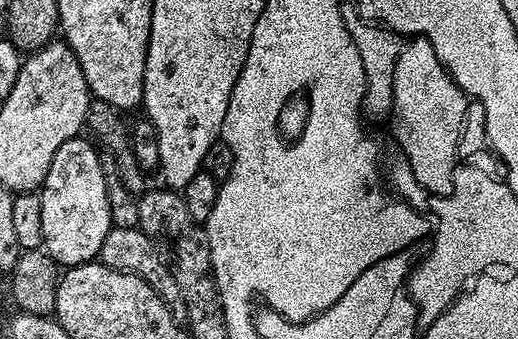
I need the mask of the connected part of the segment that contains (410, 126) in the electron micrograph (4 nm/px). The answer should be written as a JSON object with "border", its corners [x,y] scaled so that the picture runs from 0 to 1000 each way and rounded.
{"border":[[[799,109],[776,139],[759,233],[766,413],[801,525],[838,581],[867,578],[876,560],[884,419],[903,298],[892,263],[871,236],[826,115]]]}

